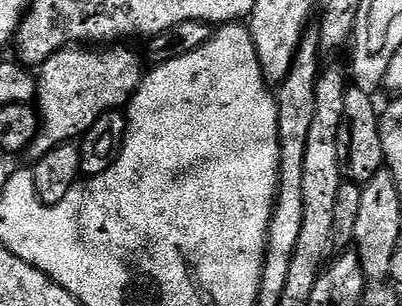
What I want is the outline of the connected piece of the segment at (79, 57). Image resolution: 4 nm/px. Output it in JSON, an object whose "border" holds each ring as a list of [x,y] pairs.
{"border":[[[67,45],[48,57],[36,75],[40,134],[32,144],[33,150],[45,153],[53,147],[69,144],[92,129],[104,112],[125,108],[142,83],[143,74],[144,66],[130,45],[110,45],[105,49]]]}

